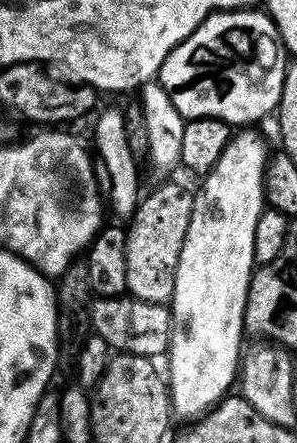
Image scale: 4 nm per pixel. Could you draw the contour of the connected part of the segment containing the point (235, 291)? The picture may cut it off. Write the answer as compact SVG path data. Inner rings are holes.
M242 128L231 137L230 142L220 160L201 179L202 187L196 190L194 194L194 203L192 204L192 216L188 220L188 232L184 236L184 248L180 248L180 260L176 268L176 280L174 281L174 297L170 299L168 305L172 315L170 323L170 349L168 359L170 358L170 374L168 370L168 389L170 391L170 404L175 415L189 420L197 420L203 414L214 409L223 398L231 393L230 385L235 385L236 379L240 374L240 355L243 353L242 338L244 339L244 323L246 321L246 297L250 287L250 275L256 269L254 260L254 245L256 244L256 224L260 220L264 209L264 195L262 193L262 177L266 171L268 161L268 149L262 143L262 138L257 134L257 129Z

